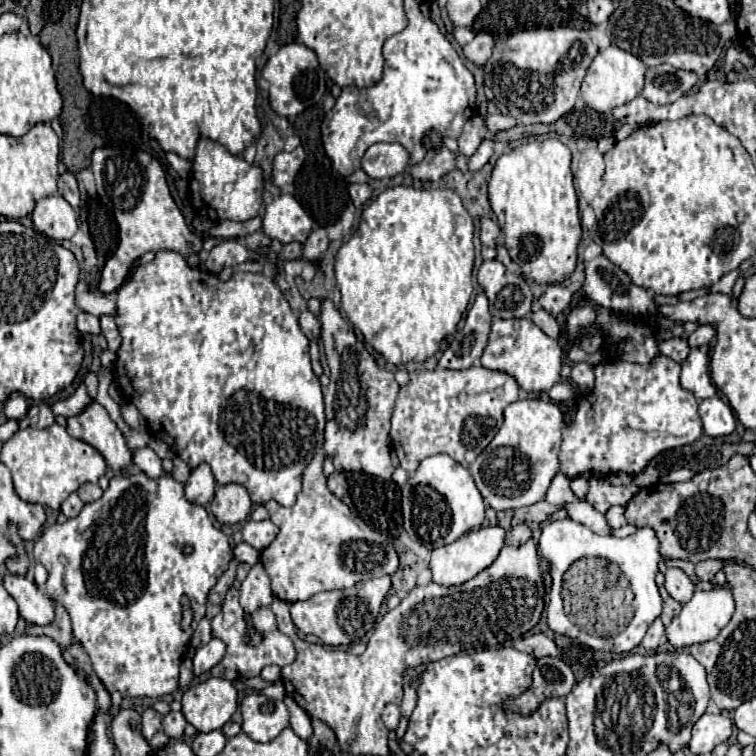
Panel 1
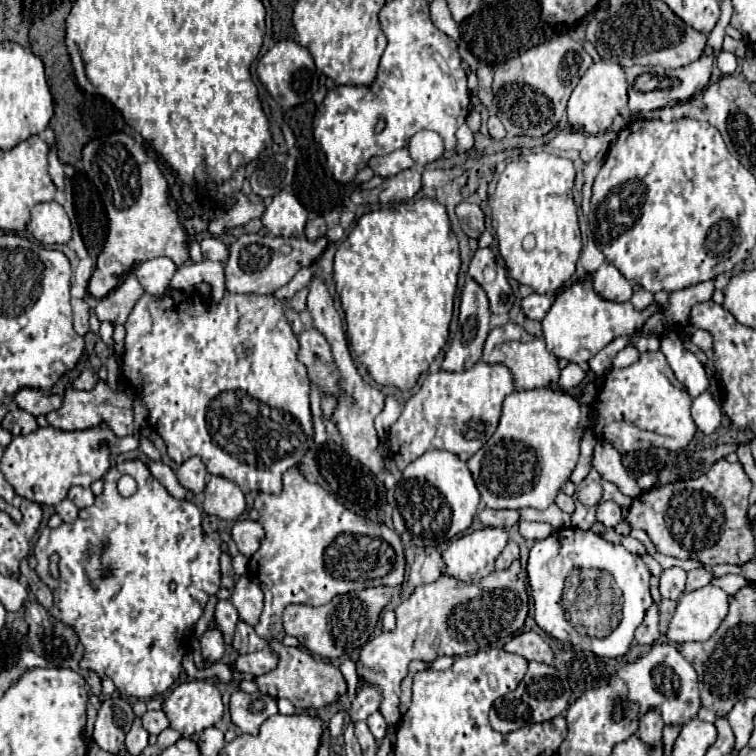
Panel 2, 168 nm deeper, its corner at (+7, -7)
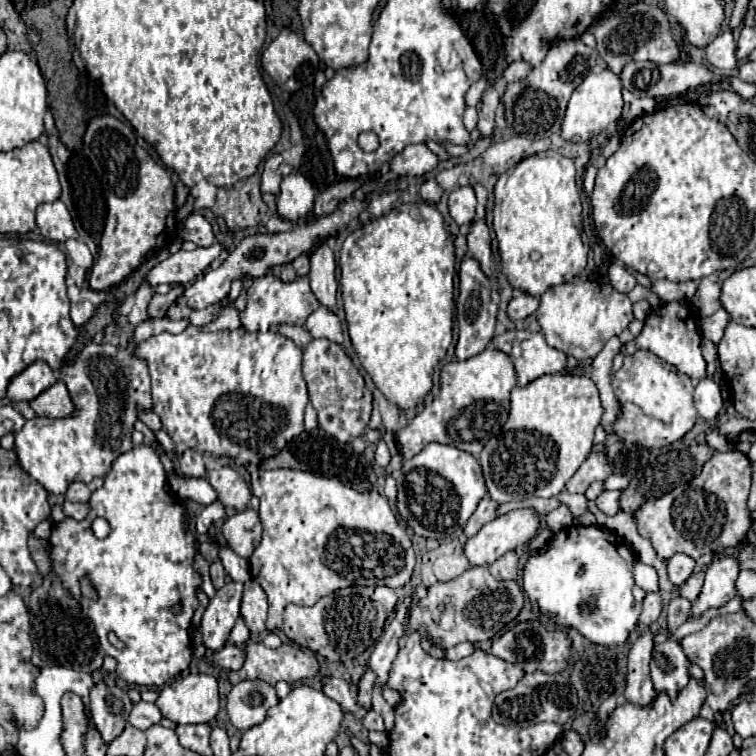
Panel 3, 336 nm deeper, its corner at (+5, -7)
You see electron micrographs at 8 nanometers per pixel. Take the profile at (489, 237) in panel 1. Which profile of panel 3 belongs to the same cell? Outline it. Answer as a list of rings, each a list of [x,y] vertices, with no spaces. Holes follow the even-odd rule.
[[[459,187],[449,195],[449,213],[457,225],[471,223],[475,217],[475,193],[471,187]]]

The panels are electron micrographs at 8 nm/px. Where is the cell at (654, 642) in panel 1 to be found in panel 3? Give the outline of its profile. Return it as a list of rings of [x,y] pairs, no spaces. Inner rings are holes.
[[[647,593],[643,599],[643,611],[639,617],[641,627],[651,627],[661,613],[661,597],[659,593]]]

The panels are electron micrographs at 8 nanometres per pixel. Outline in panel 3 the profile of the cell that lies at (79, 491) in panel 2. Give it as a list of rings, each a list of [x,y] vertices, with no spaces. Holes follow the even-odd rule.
[[[71,483],[69,489],[65,491],[67,501],[85,503],[85,501],[89,501],[89,497],[91,497],[91,491],[89,491],[89,487],[85,483]]]

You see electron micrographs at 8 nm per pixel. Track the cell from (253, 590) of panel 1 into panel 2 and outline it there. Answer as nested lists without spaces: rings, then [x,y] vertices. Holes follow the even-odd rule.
[[[241,575],[239,581],[235,583],[231,603],[239,611],[241,621],[245,621],[253,627],[259,623],[259,617],[263,611],[263,591],[247,575]]]

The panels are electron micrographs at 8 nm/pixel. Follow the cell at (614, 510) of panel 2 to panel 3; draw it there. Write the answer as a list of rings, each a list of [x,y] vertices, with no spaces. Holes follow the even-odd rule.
[[[603,491],[599,493],[595,503],[605,515],[615,515],[619,511],[619,495],[621,491]]]

